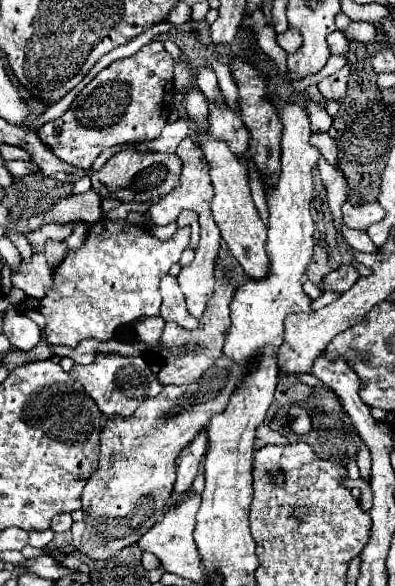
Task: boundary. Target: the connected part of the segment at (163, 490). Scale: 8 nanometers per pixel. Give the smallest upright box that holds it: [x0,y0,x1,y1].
[71,355,249,559]

